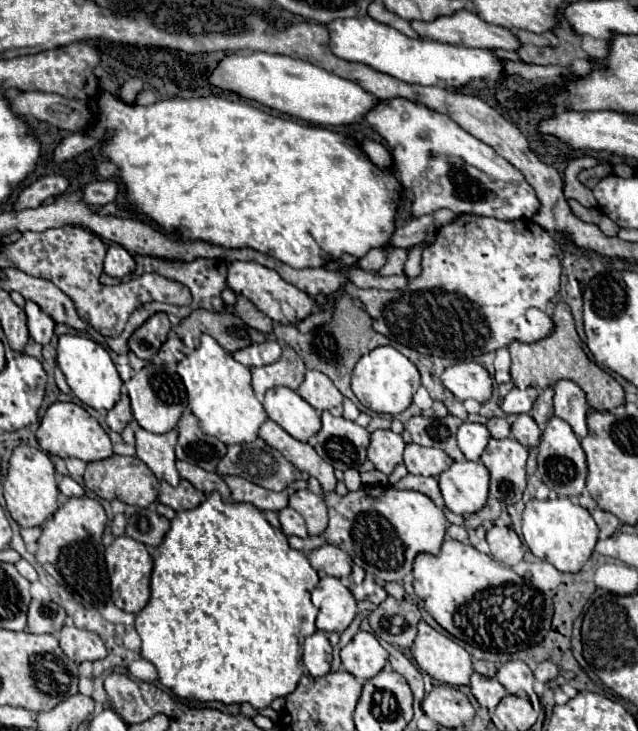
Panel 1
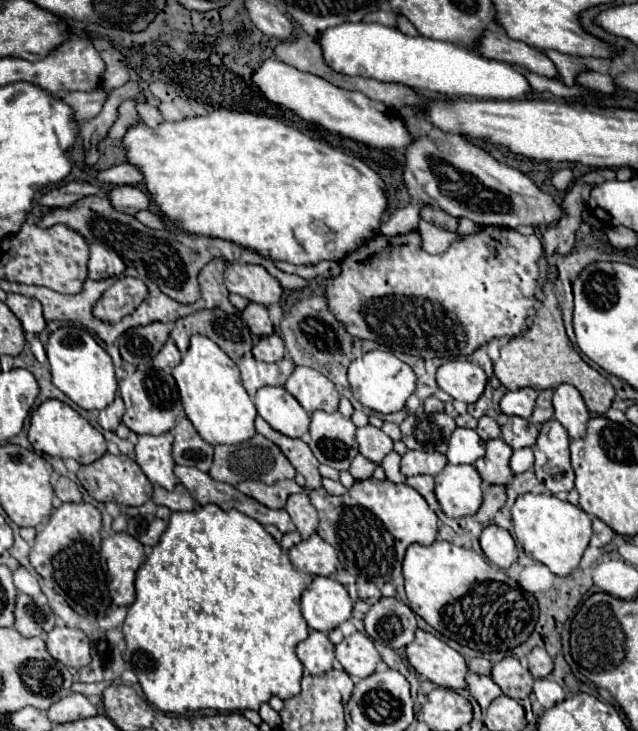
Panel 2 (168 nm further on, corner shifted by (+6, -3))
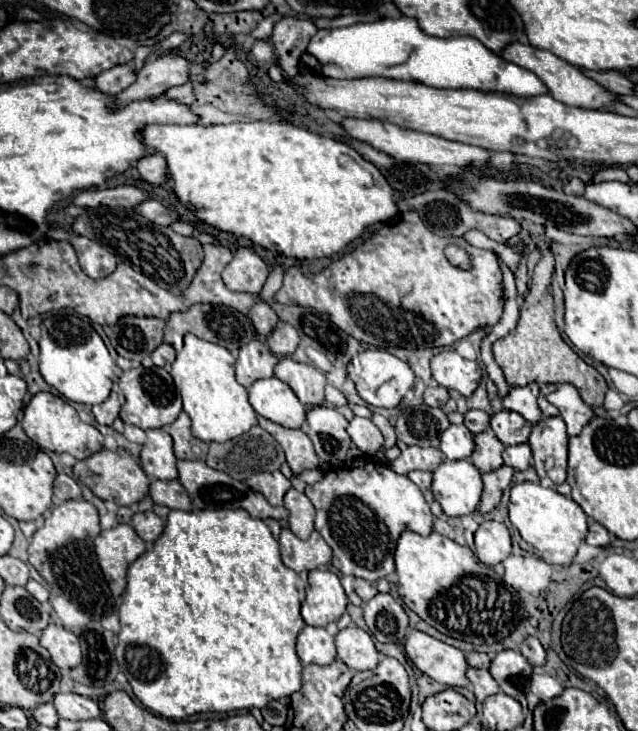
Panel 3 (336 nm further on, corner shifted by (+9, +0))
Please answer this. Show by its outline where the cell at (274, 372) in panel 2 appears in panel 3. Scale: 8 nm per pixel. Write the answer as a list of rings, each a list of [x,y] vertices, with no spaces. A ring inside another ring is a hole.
[[[251,341],[249,345],[241,347],[237,363],[235,363],[235,373],[237,381],[249,389],[253,381],[273,377],[273,369],[279,363],[279,357],[269,351],[269,347],[261,341]]]

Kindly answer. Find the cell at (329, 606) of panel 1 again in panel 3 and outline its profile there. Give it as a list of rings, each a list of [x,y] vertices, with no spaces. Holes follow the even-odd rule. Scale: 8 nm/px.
[[[329,569],[309,571],[307,597],[301,605],[301,617],[307,625],[325,627],[331,621],[337,621],[347,607],[347,595],[341,587],[341,581]]]

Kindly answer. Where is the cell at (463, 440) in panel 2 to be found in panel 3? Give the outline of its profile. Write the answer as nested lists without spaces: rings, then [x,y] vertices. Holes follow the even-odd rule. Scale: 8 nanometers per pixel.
[[[451,425],[441,435],[439,449],[447,459],[467,459],[475,447],[475,435],[465,425]]]

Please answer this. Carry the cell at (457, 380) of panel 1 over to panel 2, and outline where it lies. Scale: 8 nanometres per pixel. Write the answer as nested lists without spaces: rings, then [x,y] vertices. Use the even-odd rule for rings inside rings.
[[[452,360],[438,368],[436,382],[454,400],[472,404],[484,392],[486,374],[478,364],[472,364],[468,360]]]

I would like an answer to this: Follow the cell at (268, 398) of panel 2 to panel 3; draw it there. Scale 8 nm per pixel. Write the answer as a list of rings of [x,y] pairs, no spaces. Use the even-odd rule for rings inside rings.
[[[277,377],[255,381],[249,387],[249,403],[261,417],[283,427],[299,429],[305,423],[307,409],[301,405],[291,387]]]

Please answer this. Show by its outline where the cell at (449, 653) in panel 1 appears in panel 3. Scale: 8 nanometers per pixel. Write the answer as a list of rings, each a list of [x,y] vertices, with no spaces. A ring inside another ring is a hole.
[[[413,629],[407,633],[405,653],[415,663],[415,667],[421,673],[429,675],[431,679],[443,685],[451,685],[451,687],[469,685],[469,679],[465,677],[465,669],[467,669],[465,655],[459,649],[423,631]]]

